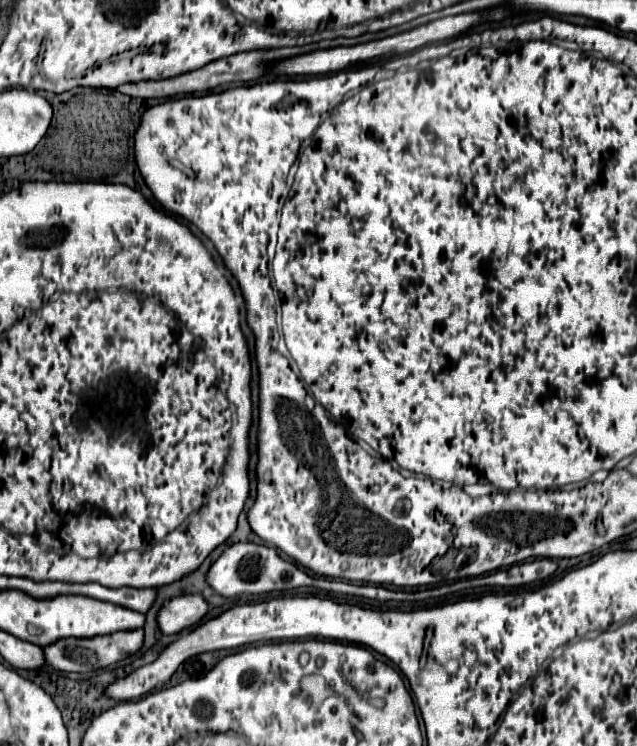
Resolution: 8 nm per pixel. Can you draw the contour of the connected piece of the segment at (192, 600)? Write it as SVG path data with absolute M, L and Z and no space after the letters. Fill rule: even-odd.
M200 593L198 595L176 595L170 599L168 605L164 605L158 611L156 623L164 635L174 635L198 623L206 615L206 611L208 611L208 605Z

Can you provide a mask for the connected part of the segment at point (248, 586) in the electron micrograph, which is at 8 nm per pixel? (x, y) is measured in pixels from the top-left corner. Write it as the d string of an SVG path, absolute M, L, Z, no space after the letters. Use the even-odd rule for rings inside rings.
M234 543L230 545L208 569L206 583L222 597L236 597L242 593L270 593L270 591L284 591L284 589L296 589L296 587L318 587L324 591L334 593L346 593L346 595L358 595L372 599L372 585L354 585L346 581L334 581L334 579L322 579L322 577L310 577L302 569L298 569L294 563L284 561L278 557L276 549L256 543Z

